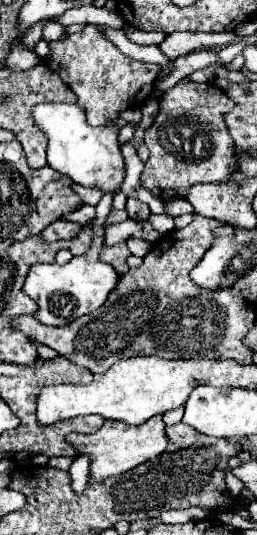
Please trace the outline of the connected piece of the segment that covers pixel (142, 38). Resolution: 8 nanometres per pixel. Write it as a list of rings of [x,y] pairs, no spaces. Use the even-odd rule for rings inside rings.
[[[127,27],[125,33],[137,45],[161,45],[161,41],[165,39],[165,33],[145,33],[145,31],[137,31],[135,27]]]

